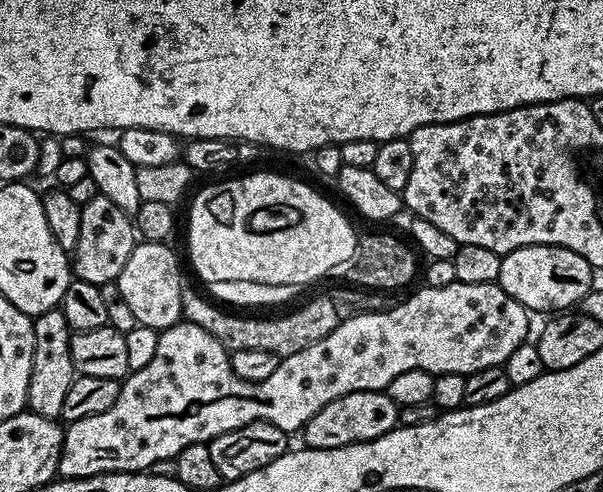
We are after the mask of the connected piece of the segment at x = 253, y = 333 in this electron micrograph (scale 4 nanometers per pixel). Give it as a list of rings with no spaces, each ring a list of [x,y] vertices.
[[[185,286],[182,290],[183,319],[194,326],[202,326],[202,330],[218,338],[218,342],[229,350],[266,350],[283,358],[290,354],[298,354],[298,350],[306,350],[306,346],[326,338],[330,330],[334,330],[341,321],[338,310],[334,310],[332,297],[328,294],[316,296],[313,300],[306,301],[301,308],[296,308],[293,312],[284,312],[281,316],[239,316],[236,313],[239,311],[229,310],[213,302],[199,287],[197,288]]]

